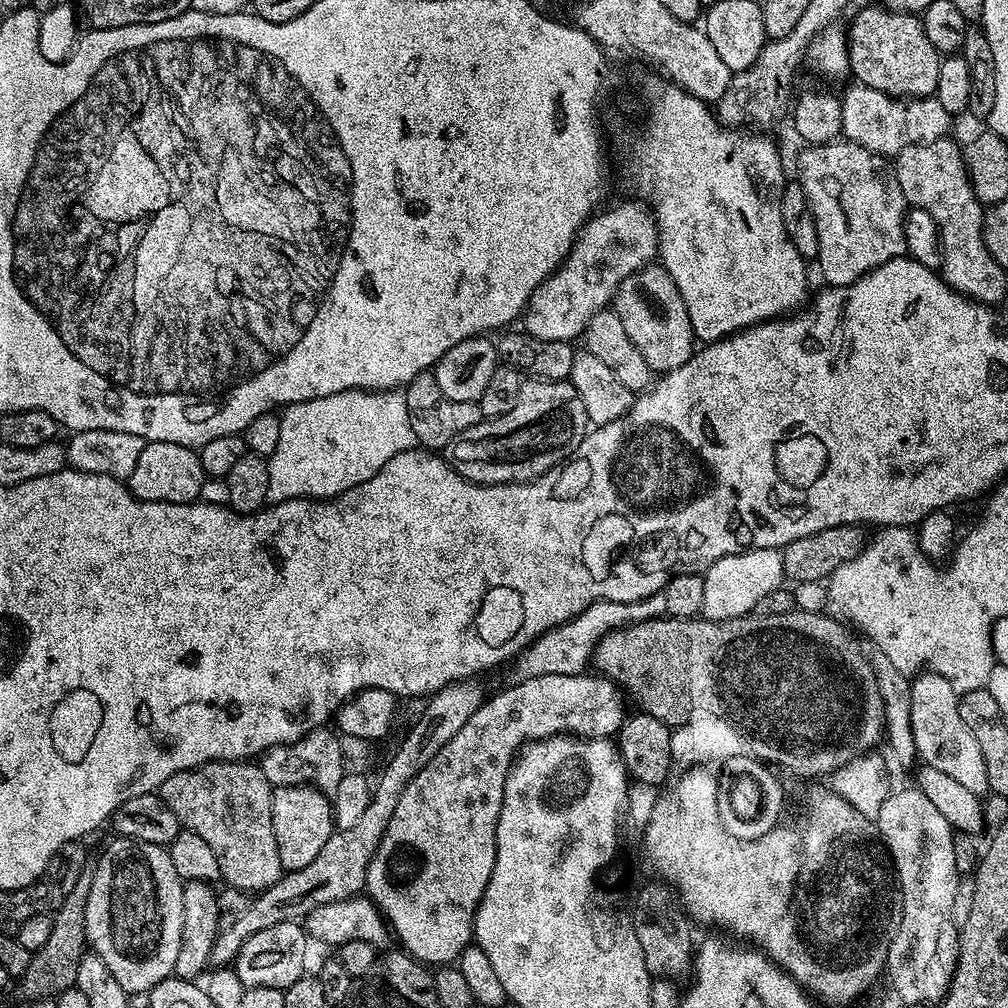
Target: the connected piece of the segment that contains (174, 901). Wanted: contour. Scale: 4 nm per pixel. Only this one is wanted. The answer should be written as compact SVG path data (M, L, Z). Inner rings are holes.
M113 839L113 844L100 856L100 861L94 864L94 882L90 886L90 898L86 898L86 934L88 935L88 948L96 952L110 966L110 974L130 994L147 994L151 992L158 982L169 979L174 973L174 962L178 962L178 946L182 946L182 894L184 893L185 881L174 870L174 862L170 862L170 854L167 847L159 844L147 844L141 840Z

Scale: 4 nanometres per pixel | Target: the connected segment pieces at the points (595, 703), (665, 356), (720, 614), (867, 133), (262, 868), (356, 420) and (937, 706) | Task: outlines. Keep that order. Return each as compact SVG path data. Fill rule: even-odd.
M544 674L542 677L534 677L529 680L517 680L510 683L509 688L501 690L497 696L489 695L482 706L478 706L478 710L474 710L474 714L470 714L470 722L466 722L466 726L462 726L462 730L458 730L458 734L454 734L454 738L450 738L450 742L446 742L446 746L442 746L442 750L438 750L438 754L434 754L434 758L430 758L430 762L426 762L426 766L418 773L414 778L414 782L410 782L410 786L406 786L406 790L402 790L402 798L398 798L398 806L394 809L394 818L390 818L390 826L386 826L386 834L382 834L382 842L378 842L378 850L374 854L374 858L370 862L368 867L368 873L366 874L366 892L367 895L376 903L376 907L379 908L380 913L384 915L385 920L388 922L391 935L400 939L399 947L408 955L413 956L415 960L420 961L425 966L448 966L453 962L459 961L460 956L463 954L463 950L468 945L471 945L474 940L474 929L476 927L476 911L478 906L482 902L484 897L484 891L486 886L490 882L490 874L494 874L494 858L496 857L496 827L498 826L498 814L502 810L502 804L506 799L506 774L510 770L512 761L516 758L516 753L520 751L531 740L546 740L552 736L562 736L565 734L571 734L573 736L580 736L583 738L612 738L619 733L620 728L624 725L626 719L626 711L624 712L624 700L626 704L626 696L622 691L620 685L615 680L610 680L604 675L588 676L589 674L581 674L571 676L570 674Z
M659 263L647 264L630 273L618 286L611 307L618 314L630 342L638 348L642 358L646 358L653 373L663 374L674 370L692 357L694 337L690 314L686 314L686 302L682 302L682 294L678 294L674 278L670 278Z
M751 548L749 552L718 558L703 573L706 590L702 593L702 616L705 620L729 620L755 613L758 601L785 583L782 551L779 548Z
M852 82L840 96L842 106L843 139L854 142L885 158L894 158L906 146L939 140L949 135L948 127L954 117L942 110L942 102L935 98L897 98L888 96L859 82Z
M212 760L178 774L170 774L158 789L161 800L174 810L181 825L187 831L198 834L214 850L223 883L229 888L241 888L255 894L274 886L285 871L278 856L278 842L274 842L274 818L272 817L272 783L262 774L259 763L243 760Z
M356 388L356 398L354 398L356 410L352 410L356 414L350 416L350 410L344 408L346 402L330 394L330 398L324 398L322 404L316 404L316 410L304 410L306 414L302 422L294 422L294 404L289 404L279 413L281 425L278 444L274 447L272 455L267 457L270 474L269 505L281 504L287 500L331 500L333 496L341 496L346 490L374 478L374 474L378 474L378 470L382 470L382 466L386 466L386 462L390 462L394 454L402 454L406 450L417 447L416 435L410 427L410 414L406 414L406 398L403 391L365 390L360 396L360 416L358 416L358 388ZM356 442L360 444L358 448L360 452L346 452L346 450L354 450Z
M924 670L917 676L920 677L911 681L910 694L910 726L917 757L927 767L943 770L949 778L966 786L970 794L983 797L988 792L986 758L982 758L982 750L974 734L970 734L970 726L966 726L966 722L962 722L962 714L958 714L960 696L954 686L950 686L950 682L938 674Z

